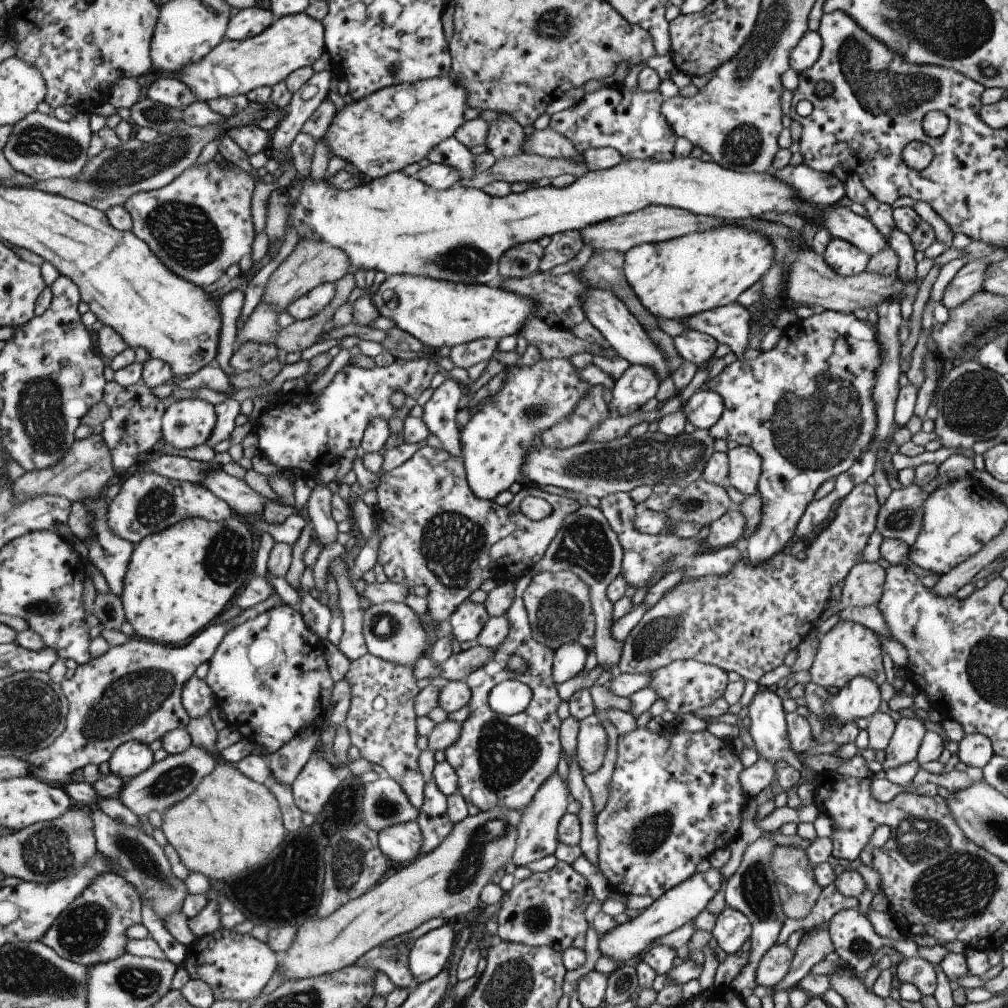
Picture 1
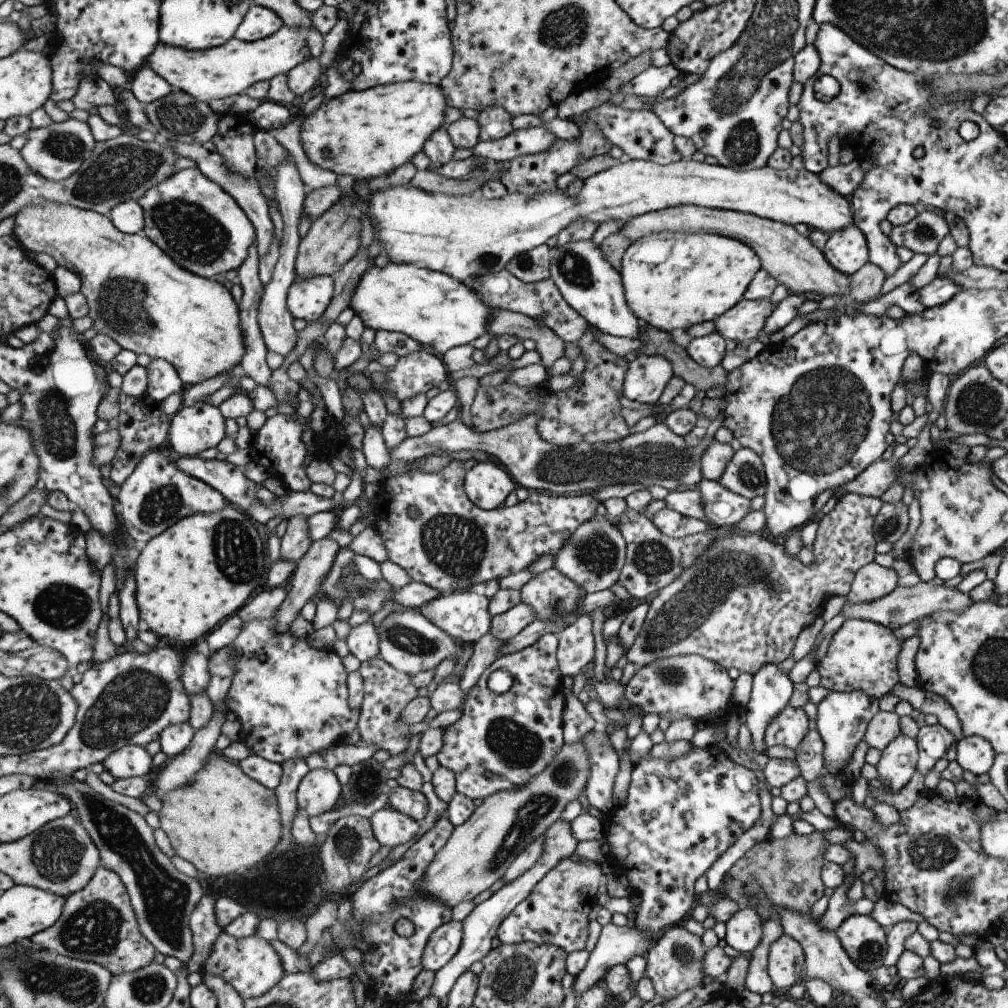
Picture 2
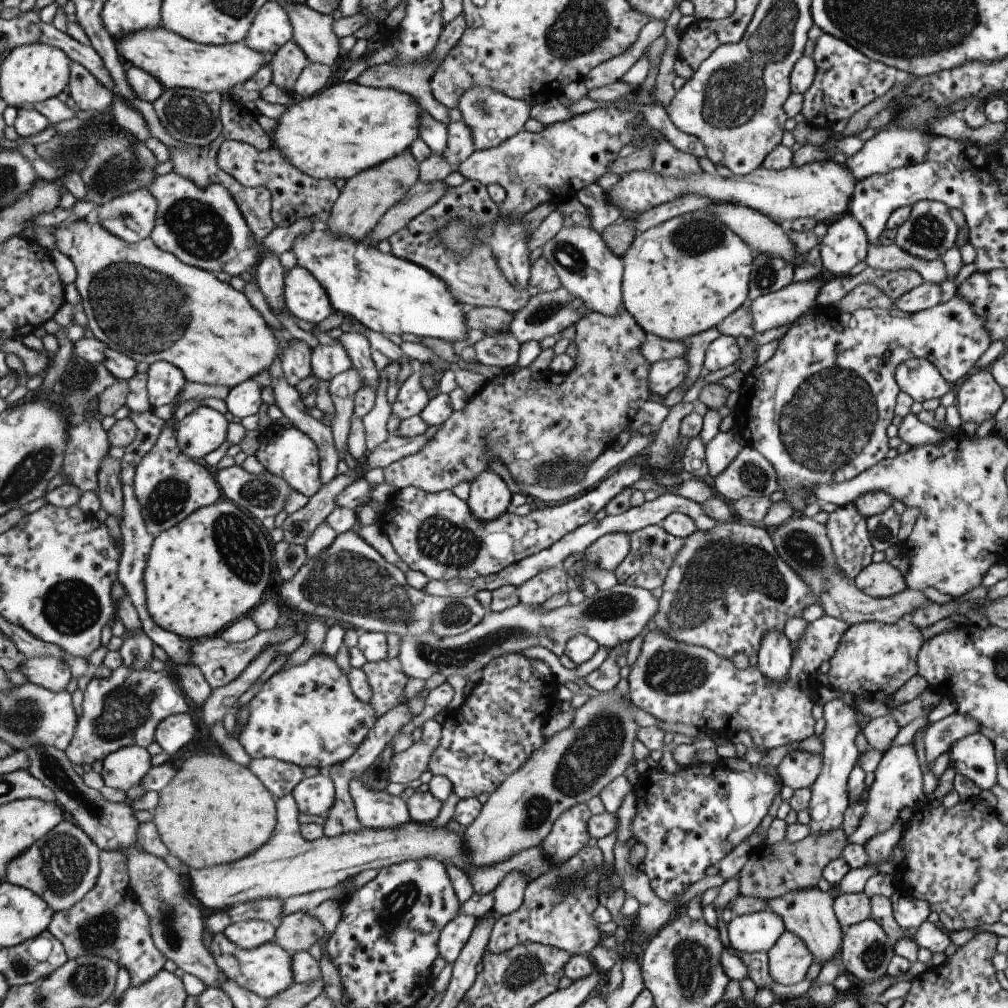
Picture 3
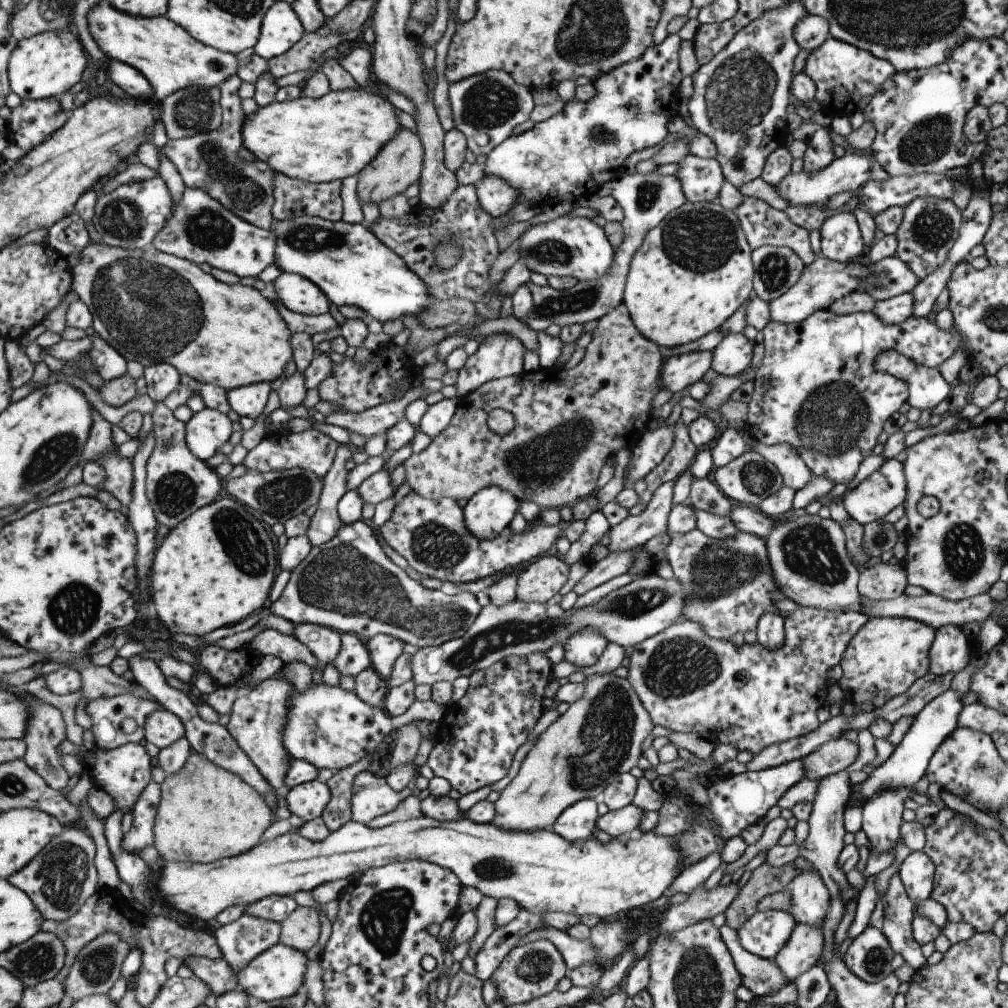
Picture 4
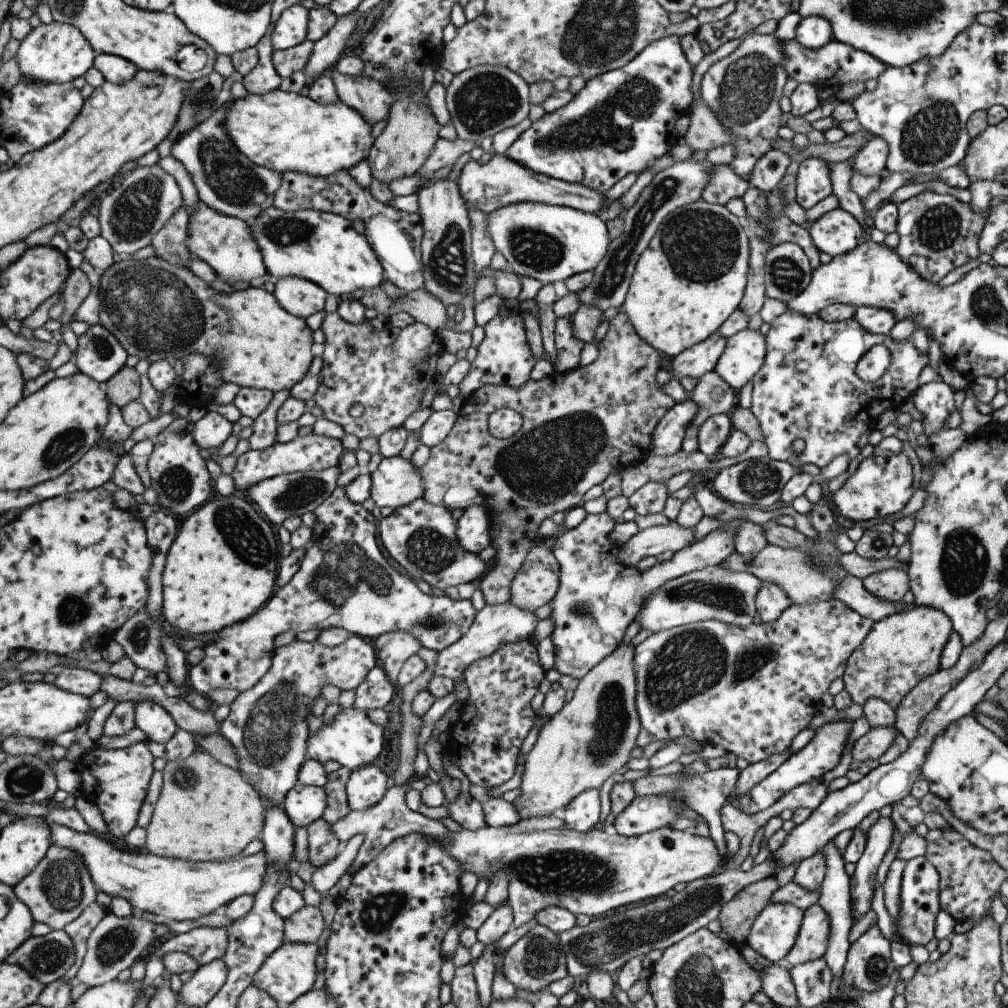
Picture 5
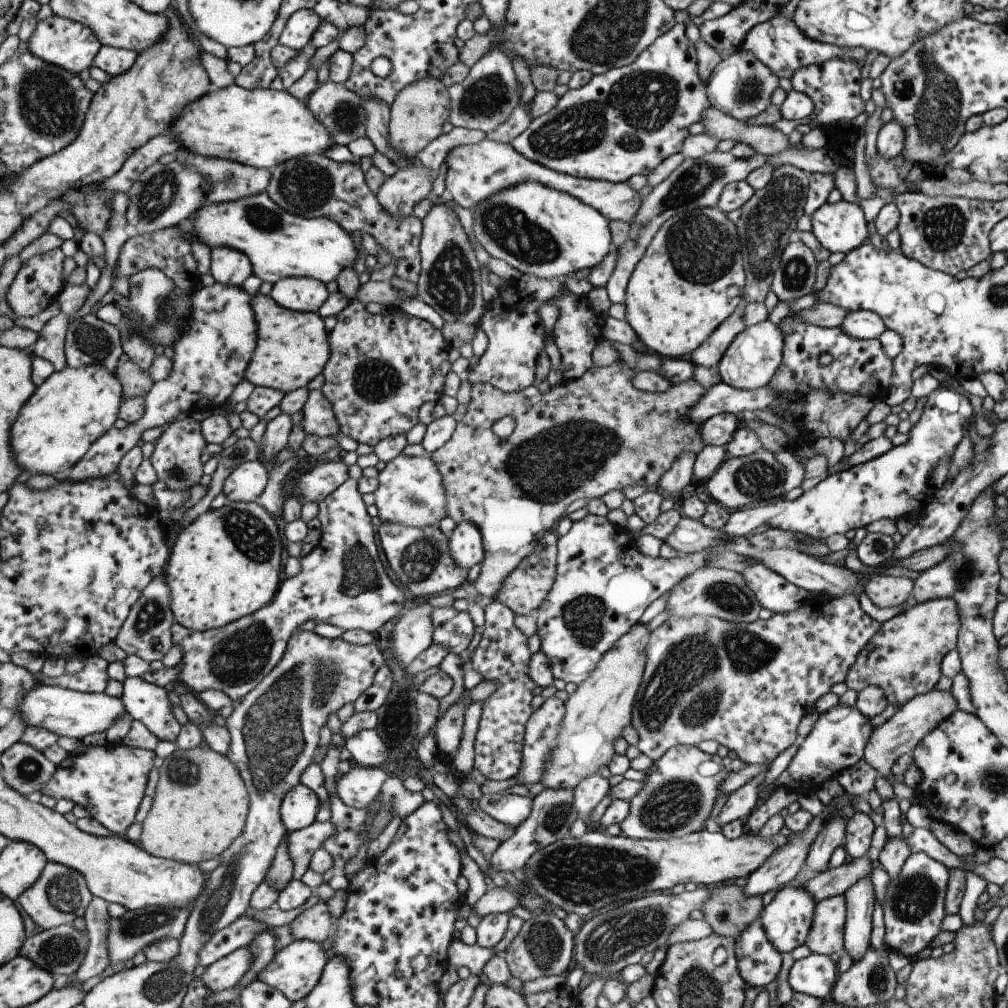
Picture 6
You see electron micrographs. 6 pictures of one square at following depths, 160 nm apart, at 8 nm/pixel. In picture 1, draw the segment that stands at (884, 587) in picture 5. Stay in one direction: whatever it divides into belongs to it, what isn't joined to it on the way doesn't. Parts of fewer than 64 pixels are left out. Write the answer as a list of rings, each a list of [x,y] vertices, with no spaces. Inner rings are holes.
[[[861,561],[854,564],[843,579],[842,593],[835,611],[877,604],[883,592],[884,576],[884,569],[877,563]]]

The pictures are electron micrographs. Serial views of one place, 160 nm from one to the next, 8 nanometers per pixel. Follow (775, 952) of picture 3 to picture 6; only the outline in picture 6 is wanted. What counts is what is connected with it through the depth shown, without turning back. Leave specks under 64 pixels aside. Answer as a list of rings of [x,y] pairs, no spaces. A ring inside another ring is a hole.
[[[835,895],[817,901],[812,923],[804,940],[811,953],[829,956],[844,952],[842,936],[846,915],[846,900],[843,895]]]

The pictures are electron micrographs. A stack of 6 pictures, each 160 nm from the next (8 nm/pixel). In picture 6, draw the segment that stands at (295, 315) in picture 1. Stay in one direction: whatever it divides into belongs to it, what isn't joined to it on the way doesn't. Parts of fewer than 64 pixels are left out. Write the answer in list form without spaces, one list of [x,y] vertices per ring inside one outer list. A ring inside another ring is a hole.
[[[287,277],[272,285],[270,295],[283,307],[299,312],[319,312],[329,290],[320,279]]]

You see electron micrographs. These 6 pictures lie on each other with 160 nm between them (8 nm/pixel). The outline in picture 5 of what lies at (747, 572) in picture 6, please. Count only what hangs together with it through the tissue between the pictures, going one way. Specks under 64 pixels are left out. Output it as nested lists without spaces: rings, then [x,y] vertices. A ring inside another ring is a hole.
[[[760,581],[760,587],[754,596],[754,605],[761,623],[770,623],[778,619],[778,616],[793,605],[794,602],[781,590],[777,583]]]

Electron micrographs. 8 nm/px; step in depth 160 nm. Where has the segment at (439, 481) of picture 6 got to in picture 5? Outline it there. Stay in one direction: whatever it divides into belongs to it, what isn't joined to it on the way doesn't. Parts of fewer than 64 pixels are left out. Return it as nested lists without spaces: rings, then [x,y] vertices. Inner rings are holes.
[[[403,456],[384,457],[372,473],[372,500],[385,508],[405,507],[426,495],[424,478],[418,469]]]

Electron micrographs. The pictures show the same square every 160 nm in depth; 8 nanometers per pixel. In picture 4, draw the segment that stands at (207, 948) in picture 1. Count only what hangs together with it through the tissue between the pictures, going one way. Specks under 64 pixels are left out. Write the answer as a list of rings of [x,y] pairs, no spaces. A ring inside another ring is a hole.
[[[279,942],[260,954],[246,969],[240,972],[239,984],[241,984],[241,988],[260,1001],[286,999],[295,996],[303,989],[309,961],[303,951]]]

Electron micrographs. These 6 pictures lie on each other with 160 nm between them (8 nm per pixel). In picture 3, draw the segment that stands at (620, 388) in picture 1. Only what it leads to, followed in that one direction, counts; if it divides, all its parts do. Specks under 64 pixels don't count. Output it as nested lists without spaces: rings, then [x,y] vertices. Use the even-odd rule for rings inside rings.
[[[683,357],[657,361],[648,369],[648,389],[652,398],[660,399],[680,385],[688,373],[688,362]]]

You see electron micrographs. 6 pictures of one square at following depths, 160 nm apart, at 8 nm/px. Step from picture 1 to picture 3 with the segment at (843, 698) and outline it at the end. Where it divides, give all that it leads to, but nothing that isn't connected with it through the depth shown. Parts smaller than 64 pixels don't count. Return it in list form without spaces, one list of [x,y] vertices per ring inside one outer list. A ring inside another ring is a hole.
[[[833,698],[825,702],[823,706],[825,727],[821,734],[822,767],[809,788],[810,799],[807,808],[810,816],[807,825],[811,835],[820,835],[841,827],[841,816],[849,804],[847,792],[848,774],[856,765],[858,755],[853,741],[855,735],[860,732],[856,720],[857,713],[859,712],[855,712],[852,707],[843,703],[840,698]]]

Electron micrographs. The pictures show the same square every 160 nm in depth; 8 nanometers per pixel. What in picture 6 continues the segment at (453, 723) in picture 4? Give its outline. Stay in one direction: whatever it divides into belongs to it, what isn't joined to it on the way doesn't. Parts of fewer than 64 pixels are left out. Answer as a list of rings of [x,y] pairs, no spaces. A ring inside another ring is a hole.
[[[493,600],[484,607],[483,637],[476,648],[470,667],[485,680],[497,680],[497,690],[483,702],[479,729],[474,743],[474,765],[489,780],[507,780],[518,772],[523,740],[523,726],[529,723],[533,681],[527,676],[531,654],[523,636],[514,625],[514,613],[506,604]]]

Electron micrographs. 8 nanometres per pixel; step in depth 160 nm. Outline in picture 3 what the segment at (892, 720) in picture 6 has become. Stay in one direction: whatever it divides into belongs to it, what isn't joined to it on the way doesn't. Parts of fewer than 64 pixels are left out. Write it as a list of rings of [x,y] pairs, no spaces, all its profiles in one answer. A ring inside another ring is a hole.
[[[791,750],[775,768],[782,786],[792,789],[810,788],[822,767],[821,753]]]

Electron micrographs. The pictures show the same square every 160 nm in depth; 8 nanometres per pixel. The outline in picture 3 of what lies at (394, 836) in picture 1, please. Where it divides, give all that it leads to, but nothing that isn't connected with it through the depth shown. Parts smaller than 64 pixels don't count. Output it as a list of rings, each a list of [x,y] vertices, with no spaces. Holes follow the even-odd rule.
[[[361,780],[350,782],[358,817],[363,827],[390,829],[411,821],[407,799],[393,796],[385,790],[367,788]]]

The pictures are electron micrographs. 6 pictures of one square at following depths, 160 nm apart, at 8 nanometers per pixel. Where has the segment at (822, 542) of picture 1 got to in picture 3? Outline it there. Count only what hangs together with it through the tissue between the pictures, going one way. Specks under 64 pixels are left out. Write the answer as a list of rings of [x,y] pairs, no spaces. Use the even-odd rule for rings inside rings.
[[[849,503],[830,512],[824,525],[840,573],[854,579],[871,563],[874,552],[866,519],[855,510],[853,503]],[[733,520],[717,523],[708,531],[696,530],[682,538],[682,547],[675,553],[661,586],[662,594],[651,628],[659,629],[674,641],[708,648],[726,659],[731,659],[734,652],[743,652],[748,657],[757,652],[759,641],[767,631],[781,631],[787,618],[799,617],[804,606],[815,603],[804,580],[775,552],[769,532]]]

